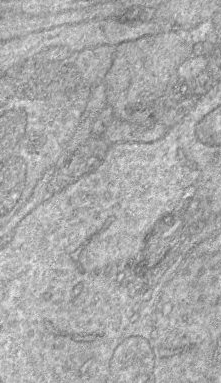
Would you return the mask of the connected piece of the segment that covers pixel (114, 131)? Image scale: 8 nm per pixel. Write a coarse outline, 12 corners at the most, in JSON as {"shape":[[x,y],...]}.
{"shape":[[114,119],[102,134],[109,145],[151,143],[165,136],[163,124],[142,127]]}

